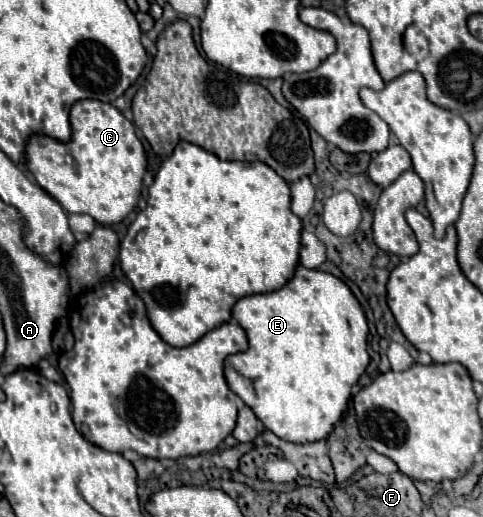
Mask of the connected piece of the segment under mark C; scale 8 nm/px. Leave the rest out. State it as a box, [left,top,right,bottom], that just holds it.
[26,100,146,224]

